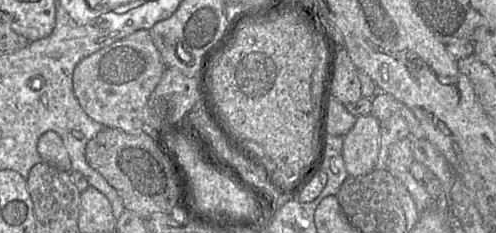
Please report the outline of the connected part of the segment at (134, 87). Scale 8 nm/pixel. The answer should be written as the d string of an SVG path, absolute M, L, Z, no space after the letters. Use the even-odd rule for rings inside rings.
M140 29L96 53L84 58L73 70L73 92L85 113L104 127L118 128L130 134L139 134L145 129L145 106L161 80L165 65L152 42L149 30Z

